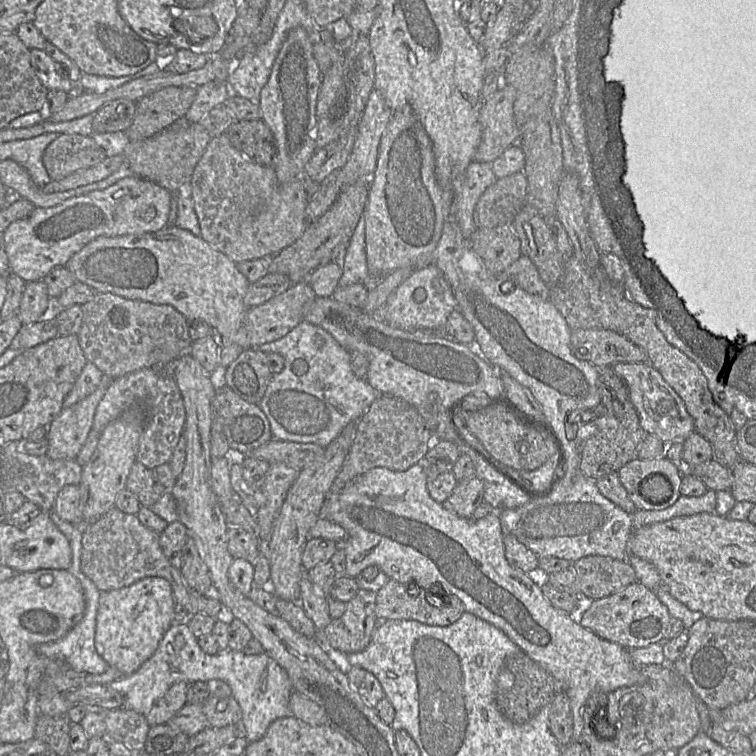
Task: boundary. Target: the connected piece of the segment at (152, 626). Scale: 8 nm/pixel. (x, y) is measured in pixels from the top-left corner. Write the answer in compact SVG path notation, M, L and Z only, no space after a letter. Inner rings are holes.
M146 577L130 586L101 592L96 616L96 651L123 677L129 676L155 653L176 619L172 587L164 578Z

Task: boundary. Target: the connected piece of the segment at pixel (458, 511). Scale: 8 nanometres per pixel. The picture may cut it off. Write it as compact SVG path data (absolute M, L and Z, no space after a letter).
M477 477L457 483L444 508L461 518L471 518L474 511L484 502L484 485Z

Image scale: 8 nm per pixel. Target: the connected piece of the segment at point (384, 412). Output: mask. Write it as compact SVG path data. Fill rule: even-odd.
M382 394L363 413L357 421L356 433L348 456L337 478L330 488L328 497L342 491L356 477L376 467L385 467L393 471L404 471L421 462L429 449L432 449L440 439L436 439L426 427L424 418L413 406L400 398Z

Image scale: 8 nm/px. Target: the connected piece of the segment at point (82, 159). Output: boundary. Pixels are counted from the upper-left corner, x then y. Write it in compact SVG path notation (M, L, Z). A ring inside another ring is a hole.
M60 134L44 150L42 162L51 180L100 163L107 157L104 149L90 136Z

